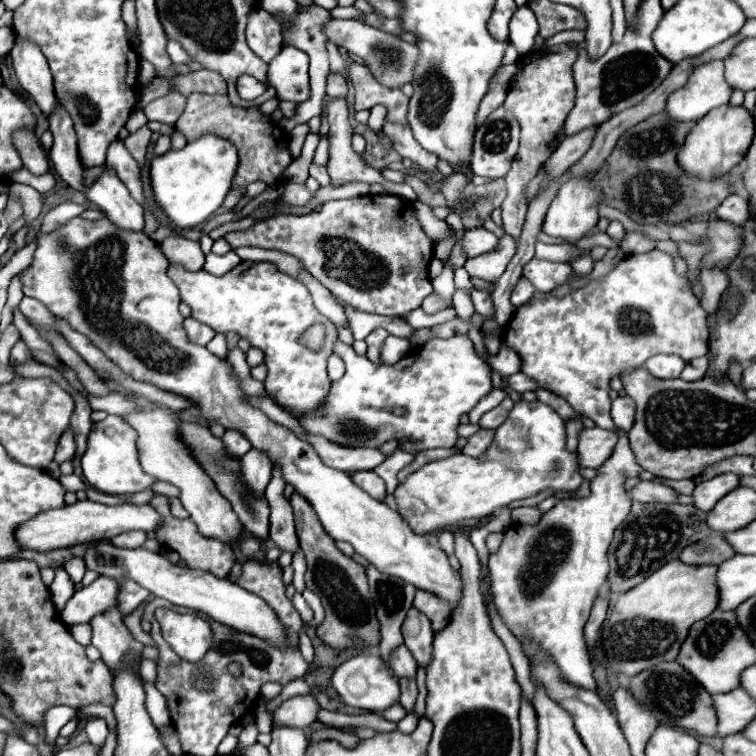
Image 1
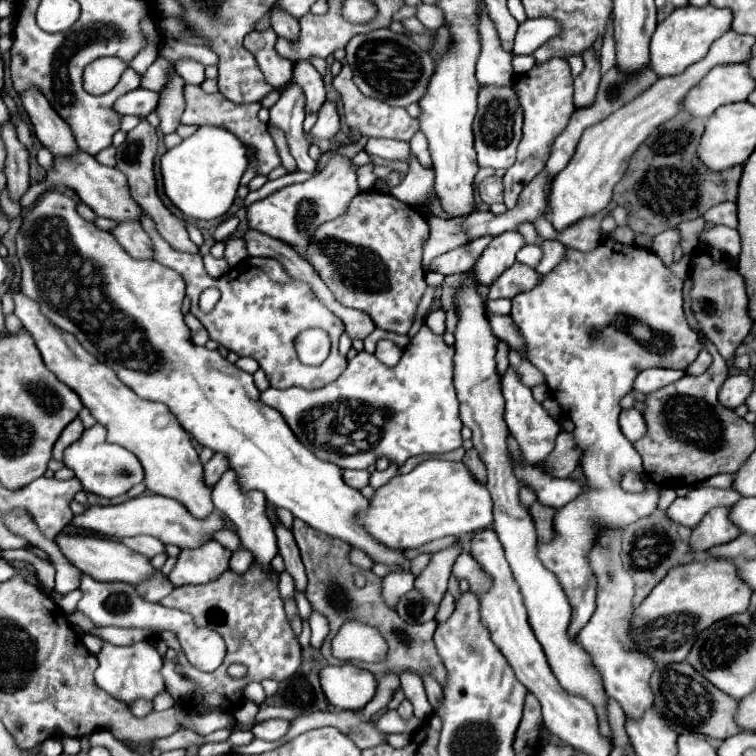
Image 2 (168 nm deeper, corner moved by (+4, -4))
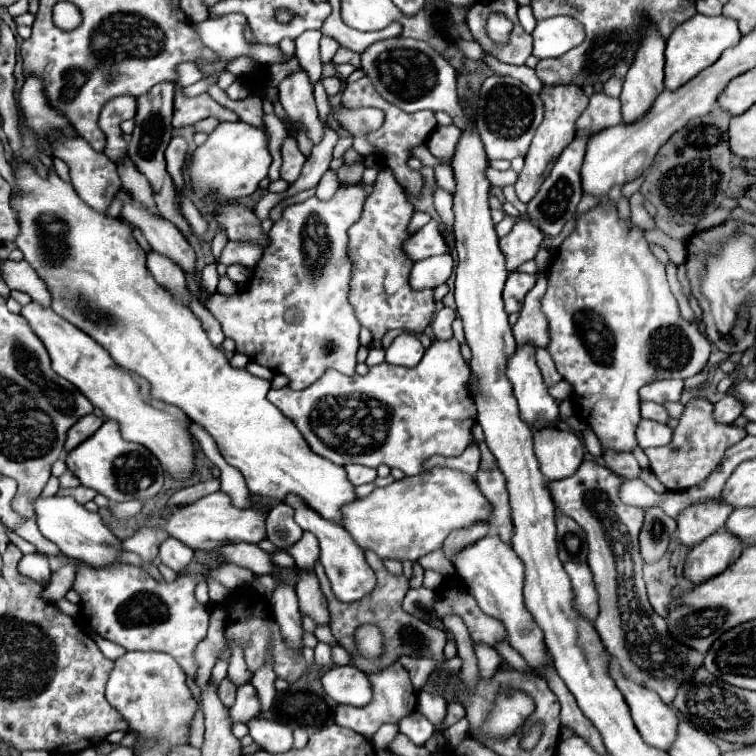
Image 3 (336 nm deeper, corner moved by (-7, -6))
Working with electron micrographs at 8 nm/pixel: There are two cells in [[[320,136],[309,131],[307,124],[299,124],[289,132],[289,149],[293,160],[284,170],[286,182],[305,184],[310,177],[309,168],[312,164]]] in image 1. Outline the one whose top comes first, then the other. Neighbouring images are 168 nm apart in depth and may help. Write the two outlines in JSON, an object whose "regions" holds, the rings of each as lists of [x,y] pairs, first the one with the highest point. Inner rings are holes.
{"regions":[[[[299,124],[293,128],[292,132],[289,132],[289,149],[293,159],[297,159],[300,156],[300,151],[303,148],[302,145],[309,132],[307,124]]],[[[310,131],[304,141],[300,156],[297,159],[293,159],[290,166],[284,170],[286,182],[305,184],[306,180],[310,177],[309,168],[313,162],[320,136]]]]}

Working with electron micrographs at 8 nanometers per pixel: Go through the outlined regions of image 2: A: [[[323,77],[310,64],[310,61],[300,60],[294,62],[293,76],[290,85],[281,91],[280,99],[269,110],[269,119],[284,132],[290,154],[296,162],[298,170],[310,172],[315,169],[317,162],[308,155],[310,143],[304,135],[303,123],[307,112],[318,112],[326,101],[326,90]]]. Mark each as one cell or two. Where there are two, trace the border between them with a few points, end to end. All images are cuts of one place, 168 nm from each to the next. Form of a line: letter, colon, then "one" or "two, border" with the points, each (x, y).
A: two, border (290, 83), (296, 83), (302, 90), (306, 100), (305, 109), (307, 111)

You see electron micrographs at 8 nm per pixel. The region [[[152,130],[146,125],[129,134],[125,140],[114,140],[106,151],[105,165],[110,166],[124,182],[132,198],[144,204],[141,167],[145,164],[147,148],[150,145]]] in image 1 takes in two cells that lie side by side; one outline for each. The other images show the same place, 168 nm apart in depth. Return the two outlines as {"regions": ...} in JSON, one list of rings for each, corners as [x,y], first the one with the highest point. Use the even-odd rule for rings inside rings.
{"regions":[[[[147,125],[142,126],[139,130],[129,134],[129,136],[123,140],[128,152],[138,161],[140,167],[145,164],[146,152],[151,142],[152,132]]],[[[118,138],[108,146],[105,165],[110,166],[118,173],[118,177],[124,182],[132,198],[143,205],[145,199],[140,180],[141,167],[132,154],[128,152],[122,139]]]]}

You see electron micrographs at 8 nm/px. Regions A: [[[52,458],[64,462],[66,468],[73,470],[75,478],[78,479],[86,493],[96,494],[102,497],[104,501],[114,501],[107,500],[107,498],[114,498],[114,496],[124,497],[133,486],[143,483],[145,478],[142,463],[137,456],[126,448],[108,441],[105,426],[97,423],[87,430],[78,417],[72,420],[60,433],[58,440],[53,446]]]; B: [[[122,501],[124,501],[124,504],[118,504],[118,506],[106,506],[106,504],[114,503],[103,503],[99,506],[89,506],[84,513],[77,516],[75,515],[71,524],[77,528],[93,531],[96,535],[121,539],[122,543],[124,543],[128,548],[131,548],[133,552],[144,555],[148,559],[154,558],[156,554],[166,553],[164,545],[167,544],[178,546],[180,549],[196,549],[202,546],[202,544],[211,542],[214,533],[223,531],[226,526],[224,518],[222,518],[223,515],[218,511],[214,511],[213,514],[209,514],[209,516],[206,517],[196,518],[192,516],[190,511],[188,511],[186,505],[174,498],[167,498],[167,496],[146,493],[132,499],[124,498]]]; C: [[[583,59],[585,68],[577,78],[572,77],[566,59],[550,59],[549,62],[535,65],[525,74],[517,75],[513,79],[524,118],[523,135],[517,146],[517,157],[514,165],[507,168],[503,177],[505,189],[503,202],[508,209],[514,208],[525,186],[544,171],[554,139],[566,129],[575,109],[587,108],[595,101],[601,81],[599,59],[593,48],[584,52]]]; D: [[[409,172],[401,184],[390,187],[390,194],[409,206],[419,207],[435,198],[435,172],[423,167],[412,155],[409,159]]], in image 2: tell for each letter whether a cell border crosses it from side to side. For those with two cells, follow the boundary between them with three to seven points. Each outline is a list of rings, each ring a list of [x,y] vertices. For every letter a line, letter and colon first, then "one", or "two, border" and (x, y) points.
A: two, border (85, 429), (79, 438), (62, 453), (62, 460)
B: two, border (121, 539), (124, 536), (147, 534), (154, 535), (165, 544)
C: two, border (575, 78), (573, 80), (574, 91), (572, 94), (572, 103), (575, 108)
D: one

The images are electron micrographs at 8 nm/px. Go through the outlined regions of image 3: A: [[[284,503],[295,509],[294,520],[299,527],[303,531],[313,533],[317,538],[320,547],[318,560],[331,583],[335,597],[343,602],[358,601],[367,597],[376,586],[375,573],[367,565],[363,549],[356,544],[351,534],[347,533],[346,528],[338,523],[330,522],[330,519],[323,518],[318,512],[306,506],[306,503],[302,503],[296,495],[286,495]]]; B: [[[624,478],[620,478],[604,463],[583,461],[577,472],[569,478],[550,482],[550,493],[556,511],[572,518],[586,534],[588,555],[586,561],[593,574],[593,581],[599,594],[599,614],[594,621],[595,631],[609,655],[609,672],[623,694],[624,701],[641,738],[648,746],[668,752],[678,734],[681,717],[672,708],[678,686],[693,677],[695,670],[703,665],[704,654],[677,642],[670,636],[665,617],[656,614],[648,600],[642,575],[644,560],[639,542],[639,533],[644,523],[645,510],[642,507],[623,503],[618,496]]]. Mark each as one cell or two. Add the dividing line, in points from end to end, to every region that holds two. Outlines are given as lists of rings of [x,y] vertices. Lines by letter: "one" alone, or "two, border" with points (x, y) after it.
A: one
B: two, border (609, 657), (615, 659), (625, 677), (653, 690), (663, 701), (671, 705)

